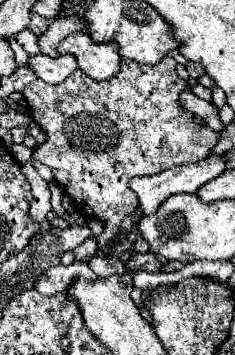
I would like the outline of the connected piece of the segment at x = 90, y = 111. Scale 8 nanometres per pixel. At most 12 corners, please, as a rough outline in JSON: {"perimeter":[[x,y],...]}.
{"perimeter":[[173,57],[23,89],[33,159],[113,241],[129,179],[199,163],[219,133]]}

